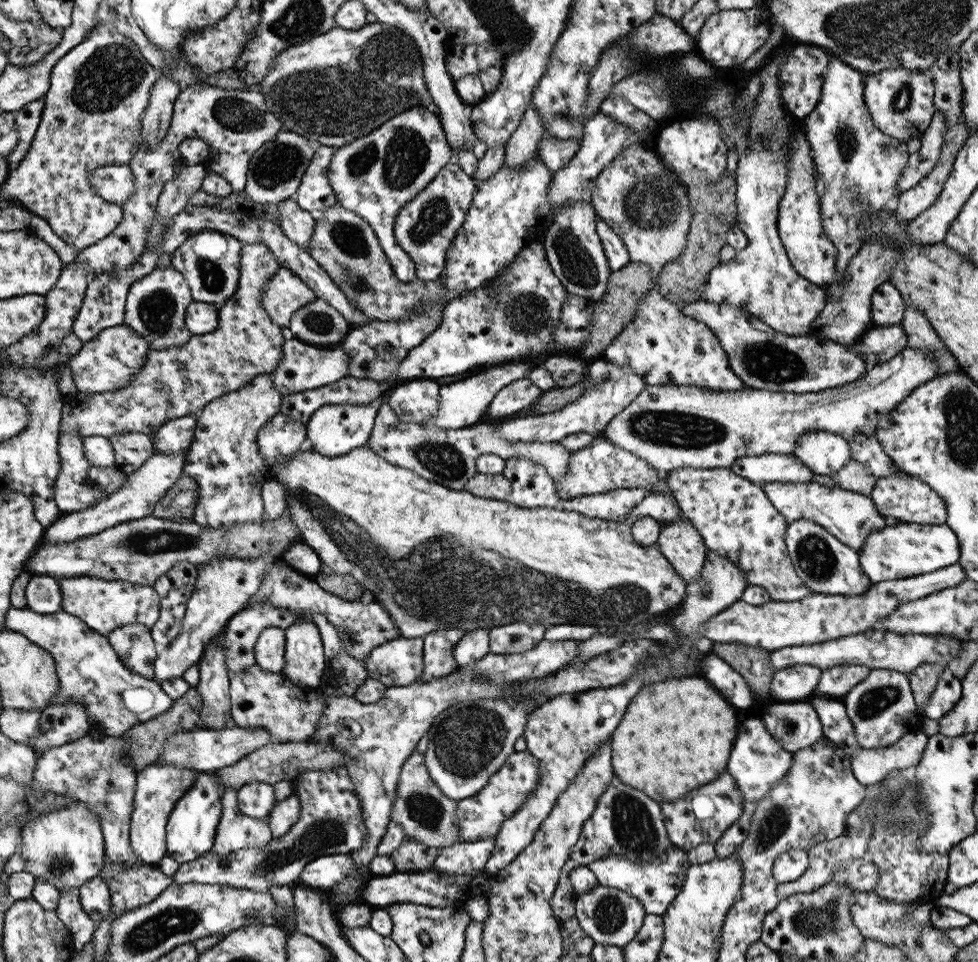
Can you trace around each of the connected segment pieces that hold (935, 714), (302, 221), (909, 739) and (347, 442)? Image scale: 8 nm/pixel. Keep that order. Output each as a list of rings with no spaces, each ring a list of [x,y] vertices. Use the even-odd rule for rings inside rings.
[[[949,670],[944,671],[925,704],[924,715],[928,716],[928,719],[940,721],[950,710],[954,710],[961,694],[961,679],[956,678]]]
[[[294,197],[277,203],[277,214],[279,214],[279,225],[281,230],[292,242],[297,243],[304,250],[310,248],[310,240],[314,234],[316,218],[313,213],[302,210]]]
[[[917,729],[915,732],[907,734],[898,740],[898,742],[892,746],[878,749],[862,748],[862,750],[858,750],[856,756],[849,758],[856,781],[860,782],[866,788],[884,780],[892,771],[900,771],[904,768],[917,765],[924,755],[928,740],[929,737],[927,734]]]
[[[386,395],[379,396],[371,404],[330,404],[318,409],[307,422],[308,442],[318,454],[330,458],[341,457],[351,450],[368,444],[372,438],[373,422],[378,409],[386,401]]]

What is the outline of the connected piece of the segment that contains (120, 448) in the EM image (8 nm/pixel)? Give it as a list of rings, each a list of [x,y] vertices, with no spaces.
[[[125,432],[108,437],[116,451],[116,467],[126,475],[136,472],[156,453],[153,439],[140,432]]]

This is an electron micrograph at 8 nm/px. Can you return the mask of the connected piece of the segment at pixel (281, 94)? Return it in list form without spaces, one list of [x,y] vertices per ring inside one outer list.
[[[378,22],[366,24],[360,30],[346,30],[336,24],[326,34],[283,50],[260,85],[268,110],[281,119],[286,130],[336,149],[372,133],[389,118],[414,105],[422,105],[434,114],[438,110],[426,88],[421,56],[414,41],[399,28]]]

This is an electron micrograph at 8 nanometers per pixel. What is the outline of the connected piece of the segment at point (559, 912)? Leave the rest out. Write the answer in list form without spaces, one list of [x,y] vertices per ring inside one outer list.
[[[613,776],[610,785],[598,799],[591,817],[586,819],[580,838],[574,844],[568,861],[562,867],[558,884],[551,898],[553,915],[562,921],[575,916],[575,902],[579,895],[571,891],[569,876],[579,866],[588,866],[598,859],[616,855],[632,863],[650,862],[666,853],[671,840],[668,838],[659,802],[652,800],[644,792],[634,790]]]

